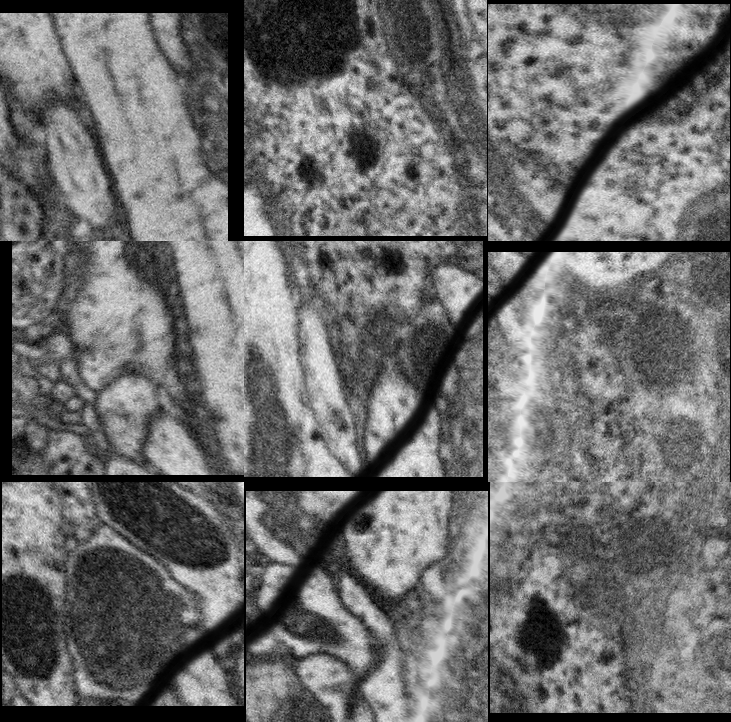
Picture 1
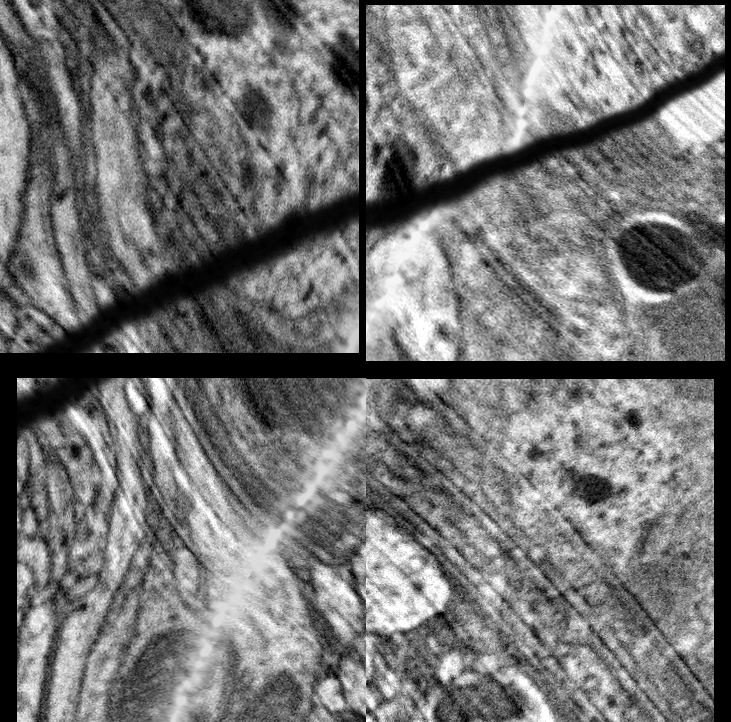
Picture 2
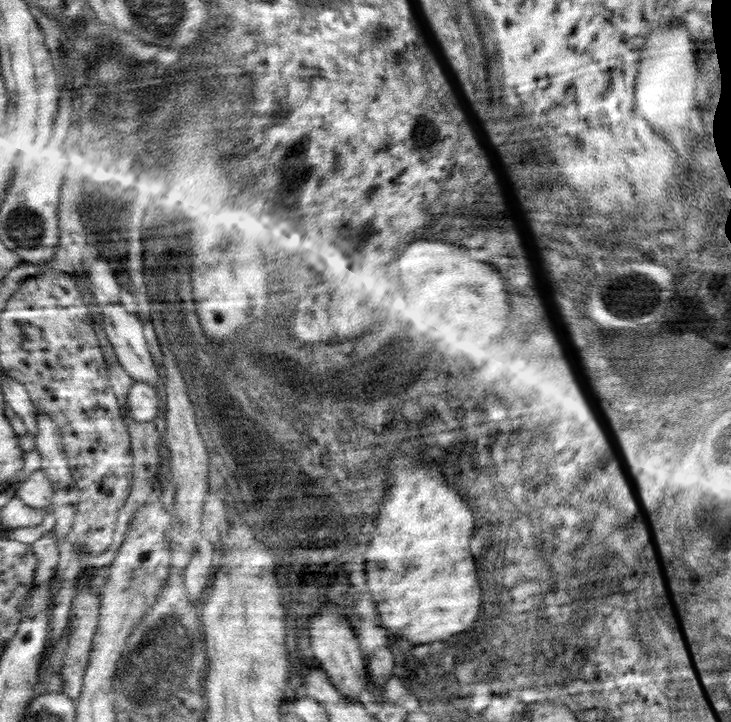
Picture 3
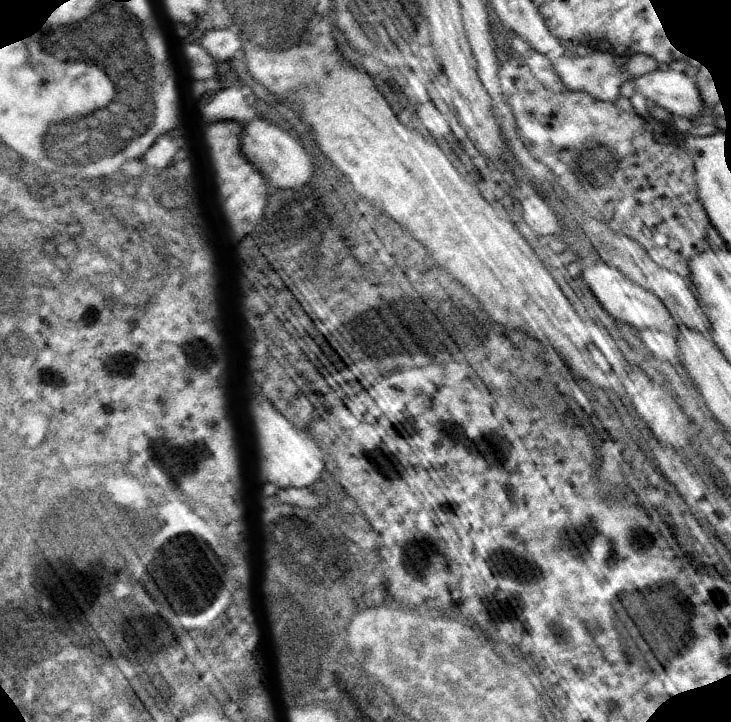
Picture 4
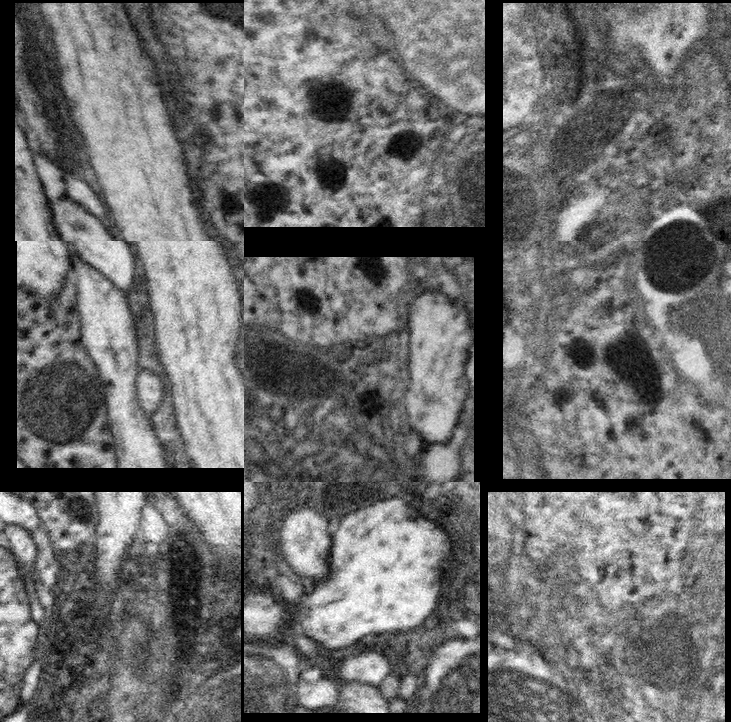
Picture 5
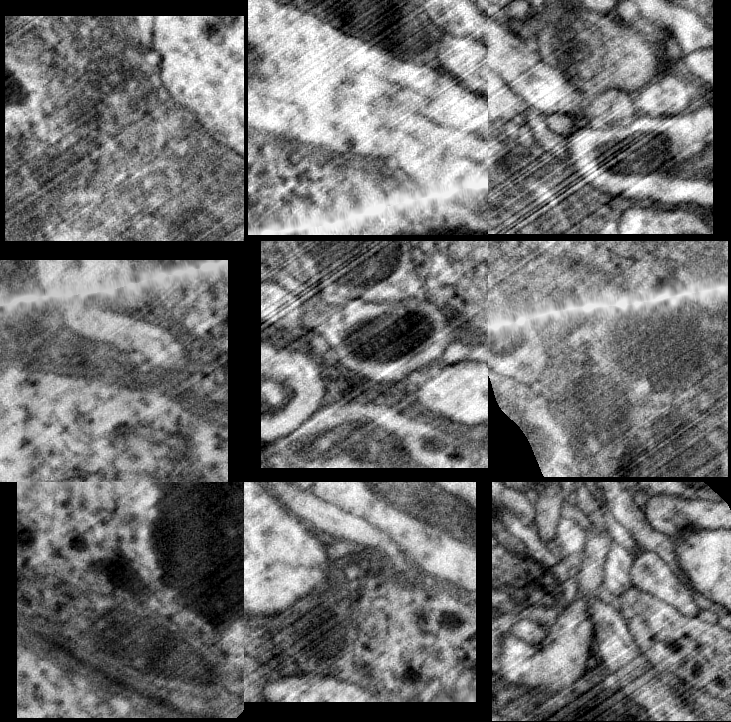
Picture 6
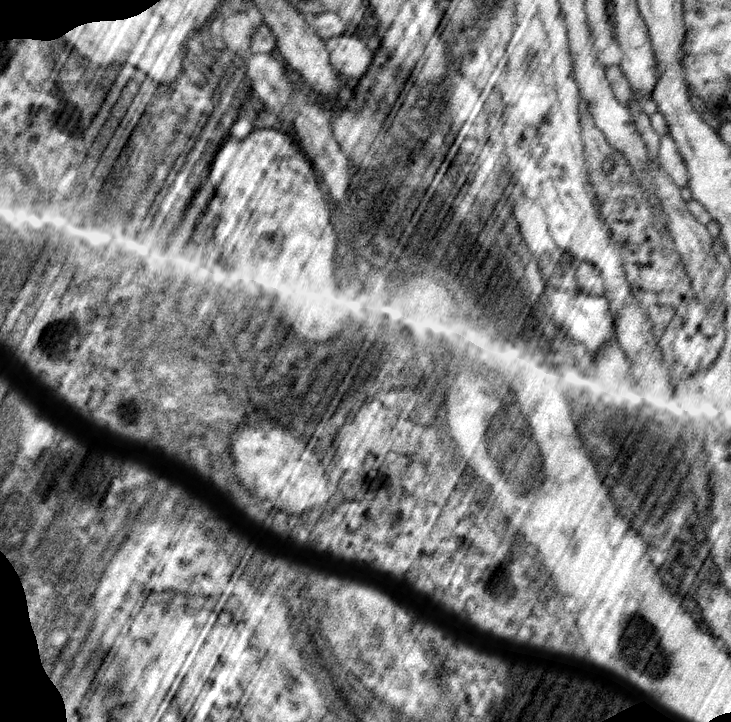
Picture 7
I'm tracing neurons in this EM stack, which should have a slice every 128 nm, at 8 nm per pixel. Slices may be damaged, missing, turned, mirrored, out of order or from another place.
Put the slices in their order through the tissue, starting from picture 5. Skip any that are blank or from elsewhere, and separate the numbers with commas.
5, 4, 2, 3, 7, 6, 1

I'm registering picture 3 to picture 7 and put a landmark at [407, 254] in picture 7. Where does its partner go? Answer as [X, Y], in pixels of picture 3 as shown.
[300, 475]

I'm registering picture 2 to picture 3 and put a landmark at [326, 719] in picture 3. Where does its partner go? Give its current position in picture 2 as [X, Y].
[345, 700]

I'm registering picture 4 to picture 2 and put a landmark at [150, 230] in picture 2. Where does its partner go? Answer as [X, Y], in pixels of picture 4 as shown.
[627, 402]

